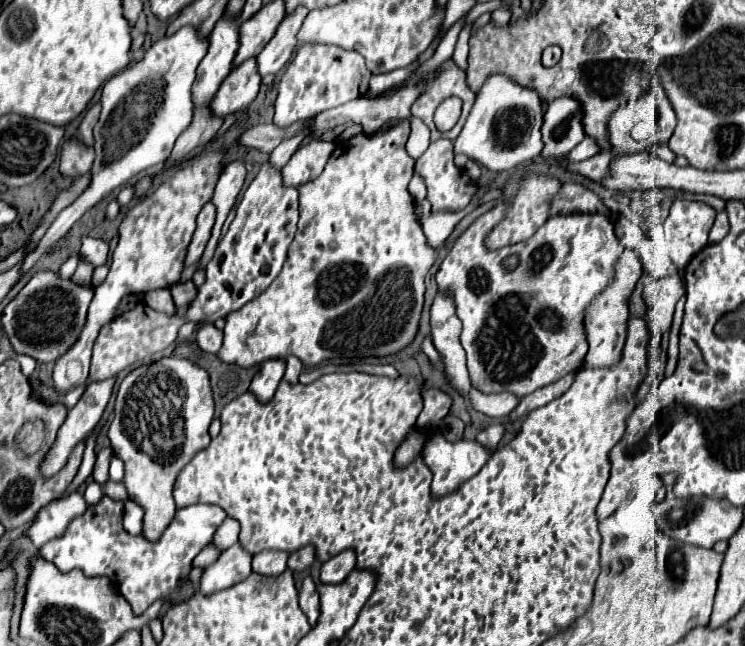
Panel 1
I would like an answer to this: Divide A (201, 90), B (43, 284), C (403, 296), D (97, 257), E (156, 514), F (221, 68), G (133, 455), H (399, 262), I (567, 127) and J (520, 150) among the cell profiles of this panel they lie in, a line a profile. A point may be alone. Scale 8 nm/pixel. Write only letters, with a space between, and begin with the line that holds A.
A F
B
C H
D
E G
I
J

